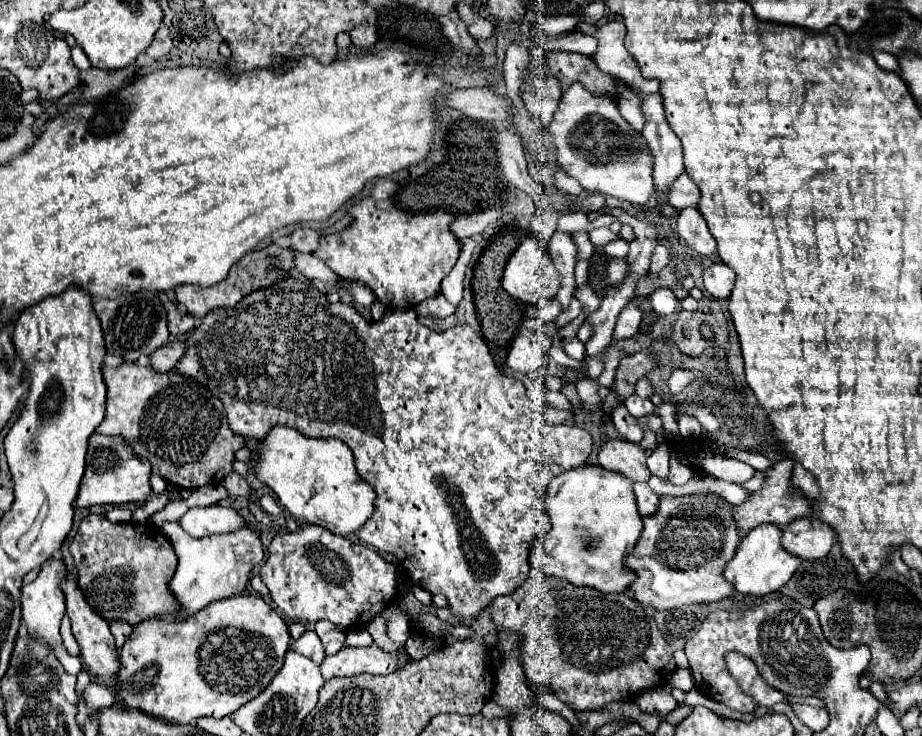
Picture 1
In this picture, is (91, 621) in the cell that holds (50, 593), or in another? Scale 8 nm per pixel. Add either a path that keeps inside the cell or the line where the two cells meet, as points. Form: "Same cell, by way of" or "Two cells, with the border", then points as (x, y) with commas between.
Two cells, with the border (65, 616), (65, 597), (63, 589), (60, 587), (60, 585), (62, 584), (62, 581), (64, 581), (64, 579), (66, 578), (66, 571), (68, 569)

